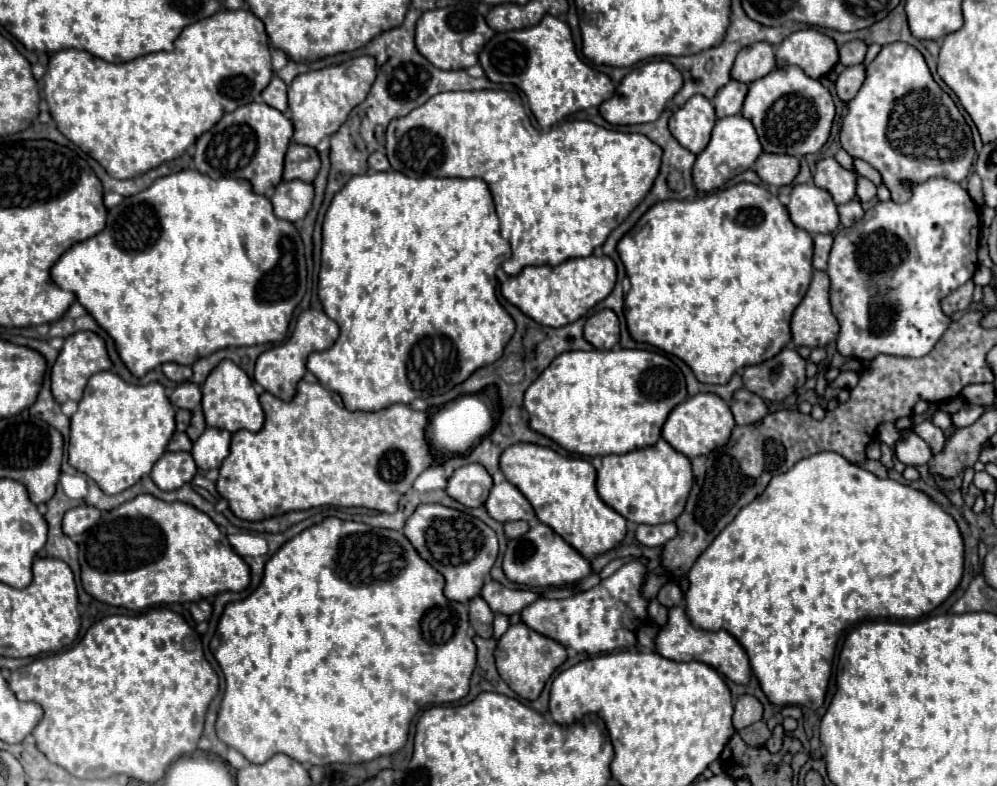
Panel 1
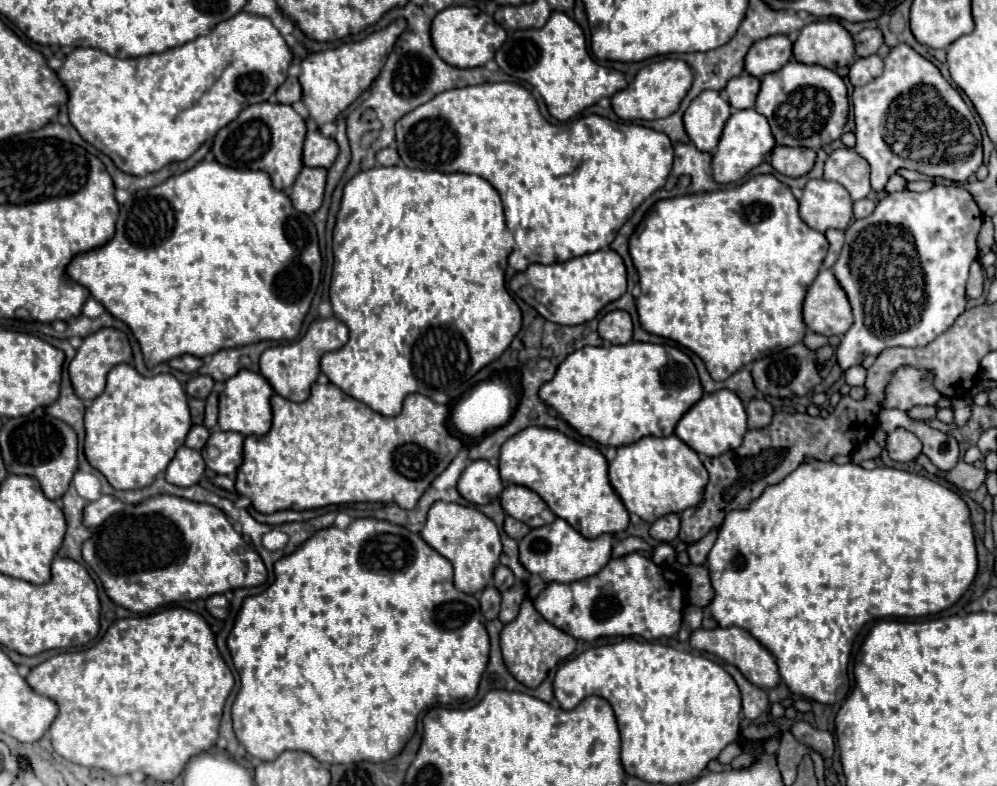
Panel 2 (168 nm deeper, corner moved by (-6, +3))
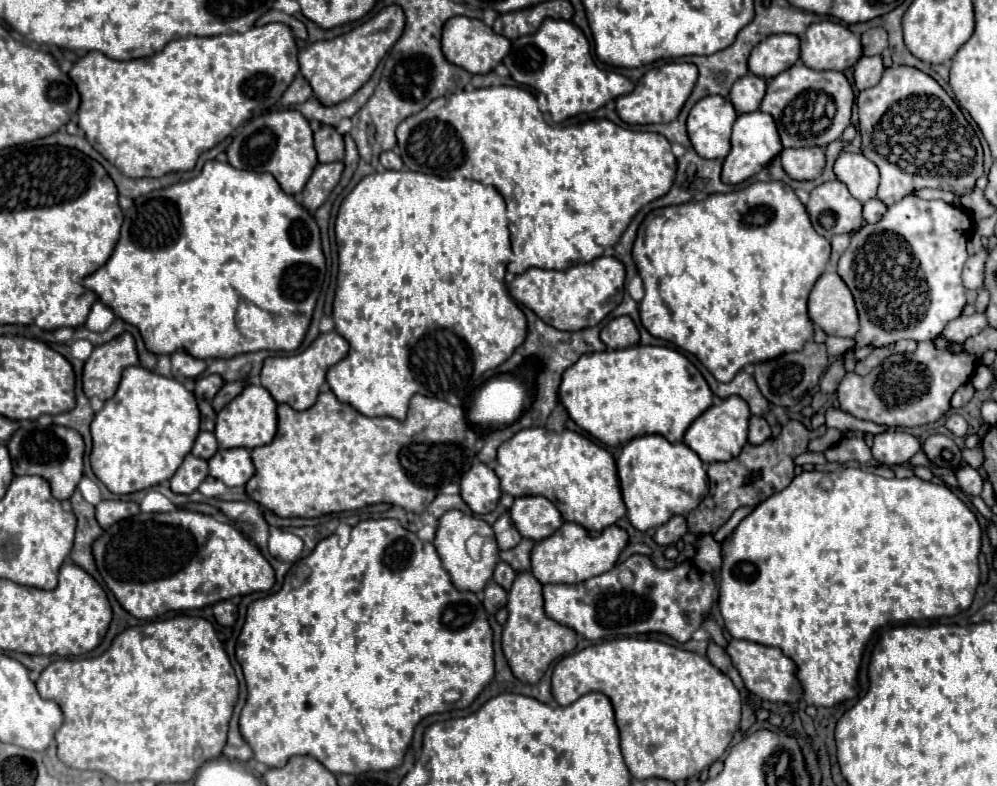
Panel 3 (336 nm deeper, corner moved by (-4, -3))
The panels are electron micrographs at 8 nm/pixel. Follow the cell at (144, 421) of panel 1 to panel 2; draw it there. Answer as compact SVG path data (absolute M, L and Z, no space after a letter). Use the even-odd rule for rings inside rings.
M118 364L108 374L106 390L92 402L92 406L88 406L84 426L86 426L84 440L86 460L96 470L100 470L116 490L146 488L154 482L156 474L168 468L170 460L174 458L174 452L186 442L186 436L192 428L188 396L172 374L158 374L148 378L138 374L136 368L130 364Z

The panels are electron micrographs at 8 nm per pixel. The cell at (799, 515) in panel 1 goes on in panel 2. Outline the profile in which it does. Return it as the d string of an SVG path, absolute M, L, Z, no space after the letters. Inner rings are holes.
M812 460L808 464L800 464L790 476L786 476L782 482L766 488L766 492L750 504L750 508L730 512L718 532L718 538L708 554L708 568L710 568L710 580L714 586L714 600L710 604L712 616L718 620L720 626L740 626L748 630L764 648L768 648L780 668L780 676L786 682L786 686L804 698L822 702L822 704L834 704L846 698L850 690L848 680L848 660L850 650L856 632L874 618L920 618L938 614L952 604L958 602L958 598L968 590L972 584L976 572L978 572L978 560L976 560L976 546L974 546L974 532L970 522L970 510L966 502L948 487L938 480L922 474L912 474L896 468L878 466L874 470L866 470L858 464L834 464L834 462L820 462Z

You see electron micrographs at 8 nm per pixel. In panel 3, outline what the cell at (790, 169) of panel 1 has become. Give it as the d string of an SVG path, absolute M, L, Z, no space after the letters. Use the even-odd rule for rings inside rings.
M804 148L804 150L782 150L780 162L784 172L792 180L814 180L822 174L826 158L820 148Z

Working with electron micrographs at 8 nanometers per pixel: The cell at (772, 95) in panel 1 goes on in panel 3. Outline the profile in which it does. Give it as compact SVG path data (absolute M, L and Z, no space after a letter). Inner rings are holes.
M794 64L792 68L780 72L768 80L766 96L760 110L770 114L778 122L778 134L784 148L804 148L804 146L828 146L838 140L850 124L854 104L854 92L842 72L826 70L816 72L804 64Z

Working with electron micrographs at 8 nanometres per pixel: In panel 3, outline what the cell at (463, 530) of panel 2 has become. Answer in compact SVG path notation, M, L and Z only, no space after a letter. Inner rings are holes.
M450 510L450 512L446 512L446 514L438 520L434 546L436 546L436 552L438 552L440 558L442 558L444 568L448 570L448 574L450 574L450 578L452 578L452 584L454 584L458 590L480 592L480 590L484 590L484 586L488 584L488 580L492 580L494 568L496 568L496 562L498 562L498 546L496 546L496 538L494 538L492 526L488 526L484 520L474 518L474 516L468 516L468 514L460 512L460 510ZM474 534L480 534L480 536L488 538L488 544L484 546L480 560L472 560L472 558L468 556L468 552L466 552L466 540L468 540L470 536L474 536Z

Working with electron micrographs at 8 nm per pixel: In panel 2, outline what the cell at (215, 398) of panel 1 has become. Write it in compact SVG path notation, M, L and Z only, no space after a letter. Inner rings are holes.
M242 370L234 378L226 380L224 390L220 394L220 416L218 416L218 428L222 432L238 432L242 436L262 436L272 426L272 408L270 398L274 394L274 388L270 382L256 372Z

